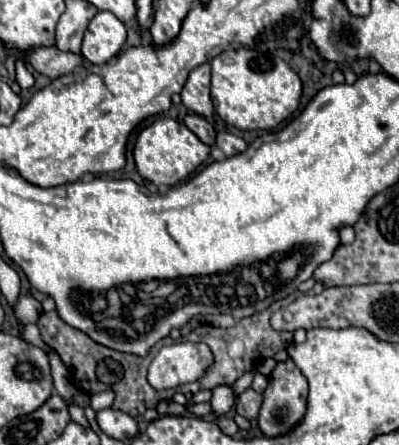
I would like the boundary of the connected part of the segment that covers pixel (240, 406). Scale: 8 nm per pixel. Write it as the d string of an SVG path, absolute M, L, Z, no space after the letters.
M249 388L237 396L235 412L245 416L247 420L255 420L259 414L259 406L261 406L261 394L257 394L255 390Z

